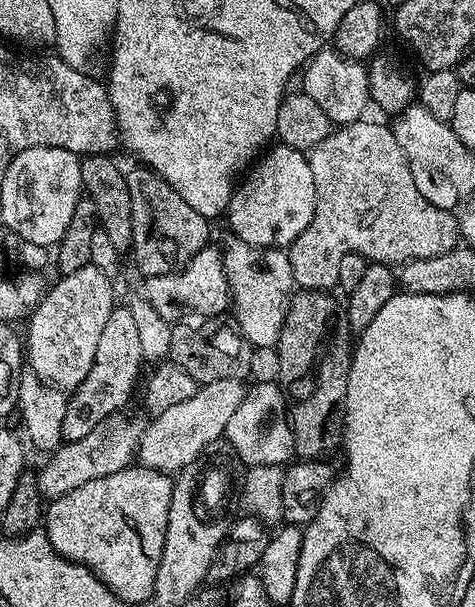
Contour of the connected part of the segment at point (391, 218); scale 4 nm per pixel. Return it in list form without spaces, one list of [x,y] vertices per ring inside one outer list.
[[[363,118],[354,124],[335,127],[324,142],[309,149],[309,161],[315,176],[315,214],[311,224],[289,246],[295,285],[302,290],[330,290],[338,283],[340,258],[355,252],[375,264],[401,266],[410,260],[432,258],[441,252],[459,247],[458,221],[455,213],[441,212],[430,200],[422,197],[414,181],[415,169],[410,159],[400,150],[393,127],[373,124]]]

